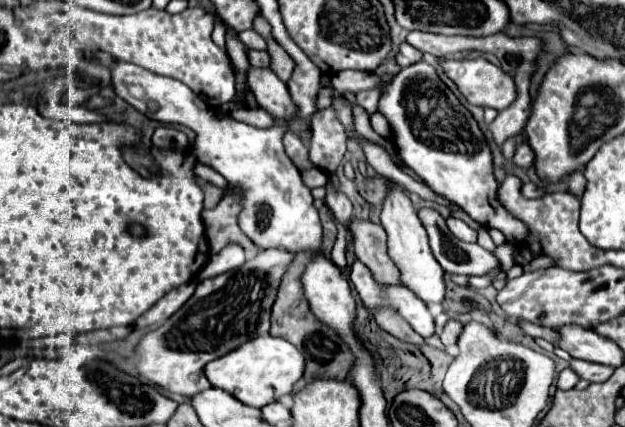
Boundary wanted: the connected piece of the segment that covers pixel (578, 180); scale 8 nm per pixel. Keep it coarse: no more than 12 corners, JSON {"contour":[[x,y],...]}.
{"contour":[[582,170],[568,174],[568,192],[580,198],[586,186]]}

